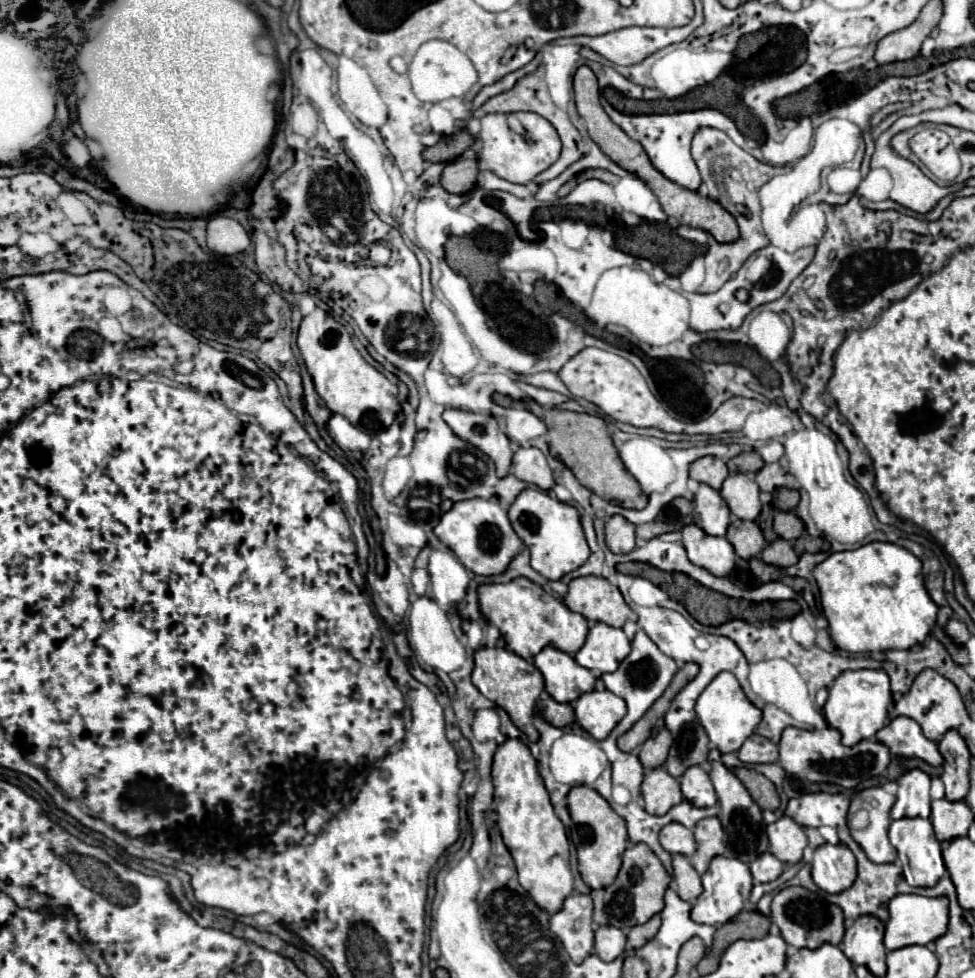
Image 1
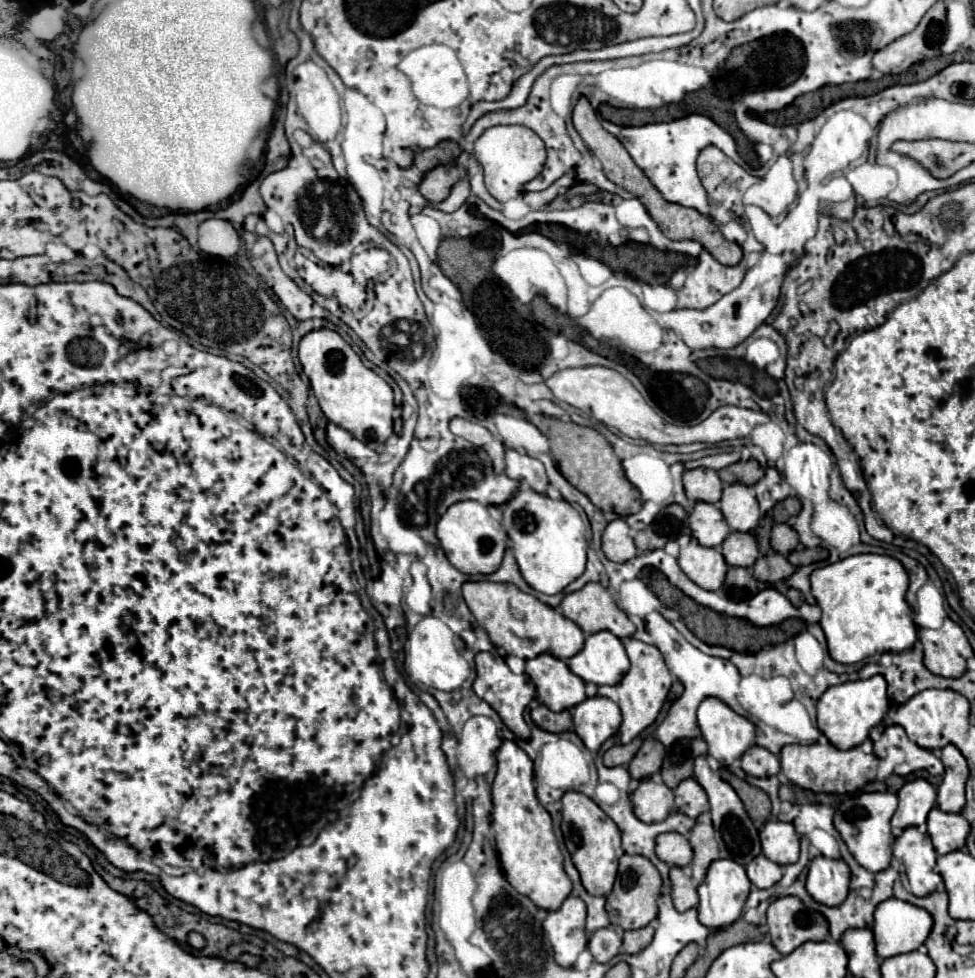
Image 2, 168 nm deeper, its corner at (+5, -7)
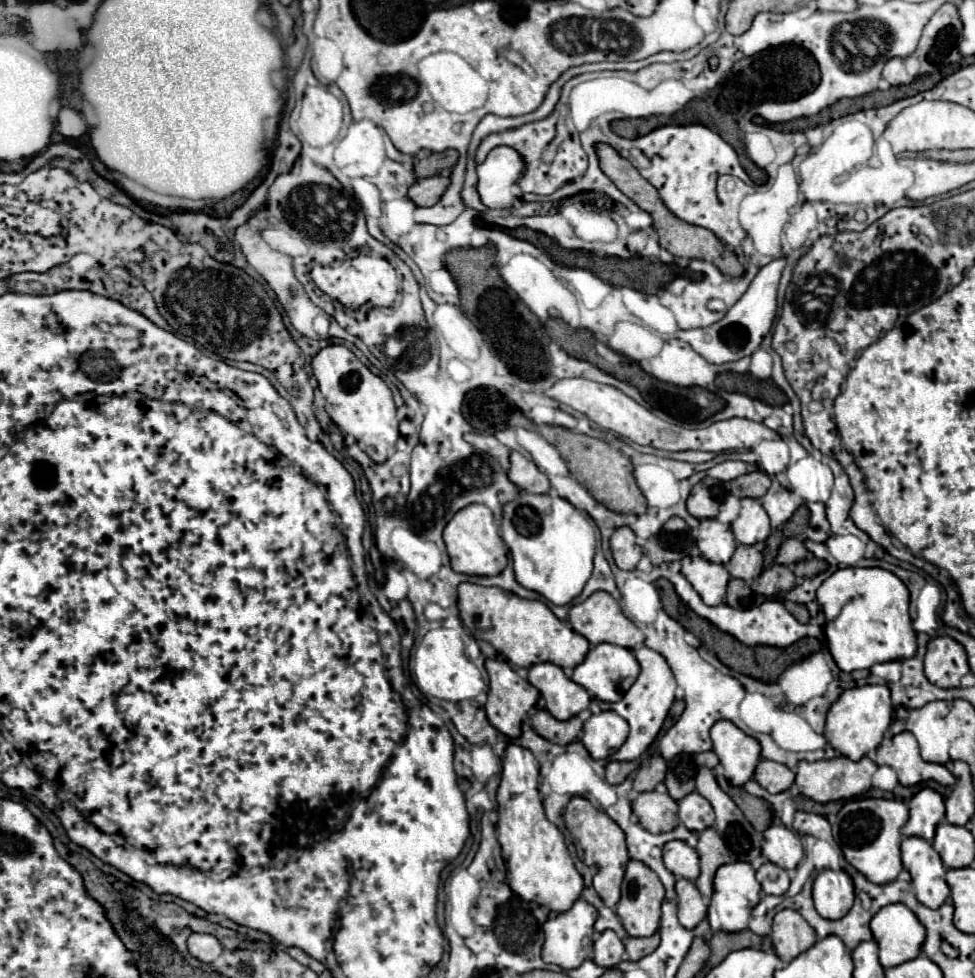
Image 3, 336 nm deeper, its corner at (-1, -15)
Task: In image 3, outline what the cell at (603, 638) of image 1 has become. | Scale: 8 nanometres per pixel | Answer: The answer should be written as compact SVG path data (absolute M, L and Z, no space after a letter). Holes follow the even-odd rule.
M601 643L601 645L595 645L587 653L585 661L573 669L571 679L577 685L581 685L587 693L595 695L597 699L607 701L607 703L615 703L615 701L623 699L627 689L635 683L639 671L641 671L641 667L639 667L631 649L625 649L625 647L619 647L619 645L613 645L613 643Z

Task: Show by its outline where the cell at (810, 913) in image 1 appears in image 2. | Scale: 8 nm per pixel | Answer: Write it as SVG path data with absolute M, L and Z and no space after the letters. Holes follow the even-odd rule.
M779 897L767 909L769 937L781 955L789 955L807 941L825 941L829 921L825 915L811 911L797 897Z

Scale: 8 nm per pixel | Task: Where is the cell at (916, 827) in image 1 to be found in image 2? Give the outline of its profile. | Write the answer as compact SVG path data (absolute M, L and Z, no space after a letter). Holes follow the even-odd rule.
M907 827L895 839L893 855L905 865L909 891L913 895L925 897L941 887L943 879L939 873L935 873L937 853L927 833L921 833L917 827Z

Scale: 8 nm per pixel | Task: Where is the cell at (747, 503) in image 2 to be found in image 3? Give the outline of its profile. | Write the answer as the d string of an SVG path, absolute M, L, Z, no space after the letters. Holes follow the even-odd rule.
M743 499L739 517L731 523L737 543L755 545L769 537L770 523L763 507L759 507L757 499Z

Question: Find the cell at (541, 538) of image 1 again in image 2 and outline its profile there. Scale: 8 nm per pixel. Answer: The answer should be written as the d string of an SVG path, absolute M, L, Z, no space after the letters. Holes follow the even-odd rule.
M521 489L503 511L503 529L511 539L513 555L523 579L537 591L555 595L585 571L587 539L581 515L565 501L553 501L531 489Z

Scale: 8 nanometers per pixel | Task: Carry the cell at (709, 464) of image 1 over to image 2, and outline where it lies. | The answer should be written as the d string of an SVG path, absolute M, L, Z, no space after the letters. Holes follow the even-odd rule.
M689 469L683 473L683 487L685 495L691 501L707 501L707 503L717 503L721 499L723 483L713 469Z

